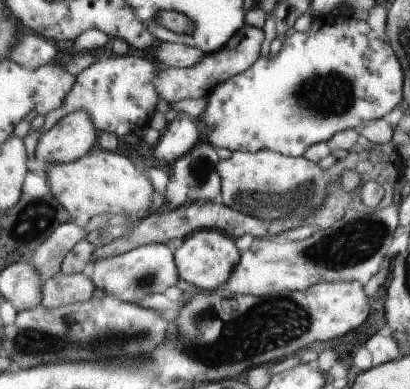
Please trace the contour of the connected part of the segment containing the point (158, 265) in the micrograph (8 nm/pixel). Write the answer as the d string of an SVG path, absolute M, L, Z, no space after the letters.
M165 243L139 246L124 254L108 256L94 262L91 276L95 288L127 303L135 303L150 294L163 293L178 283L179 274L175 265L174 252Z

